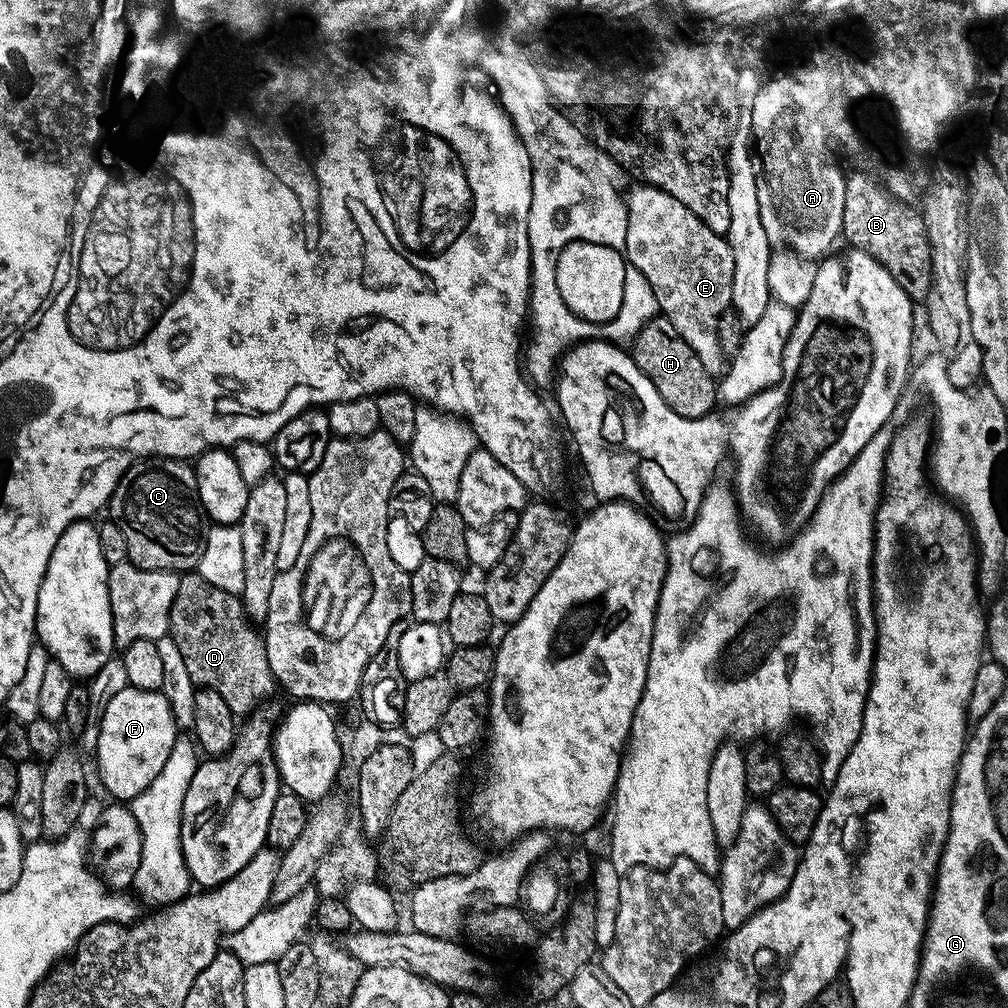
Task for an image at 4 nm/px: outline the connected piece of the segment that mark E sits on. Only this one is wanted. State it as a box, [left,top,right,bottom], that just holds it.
[626,182,734,378]

